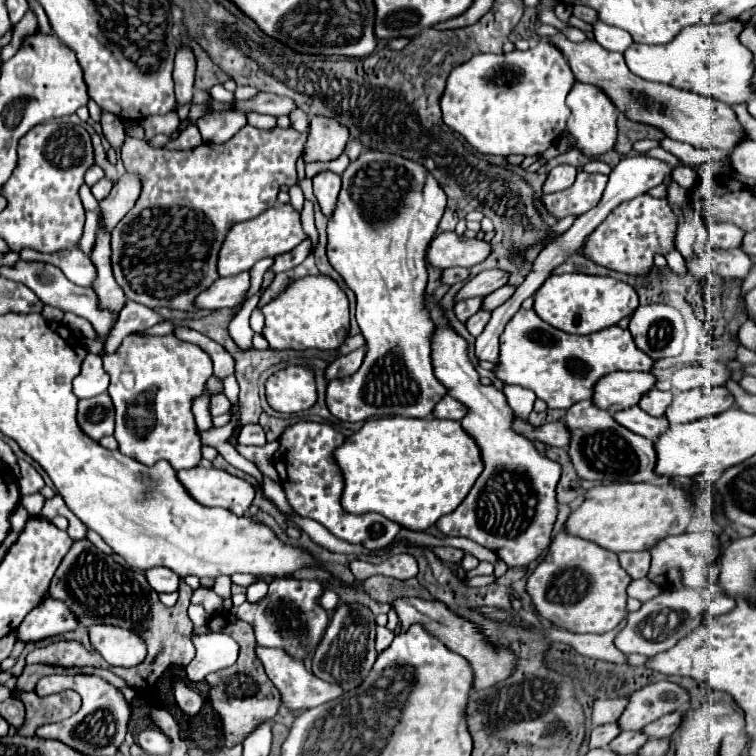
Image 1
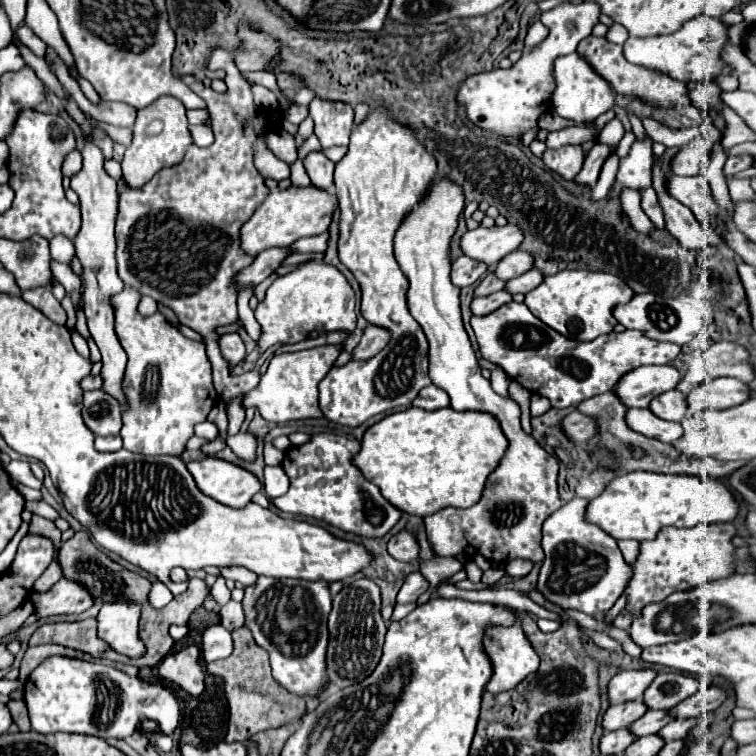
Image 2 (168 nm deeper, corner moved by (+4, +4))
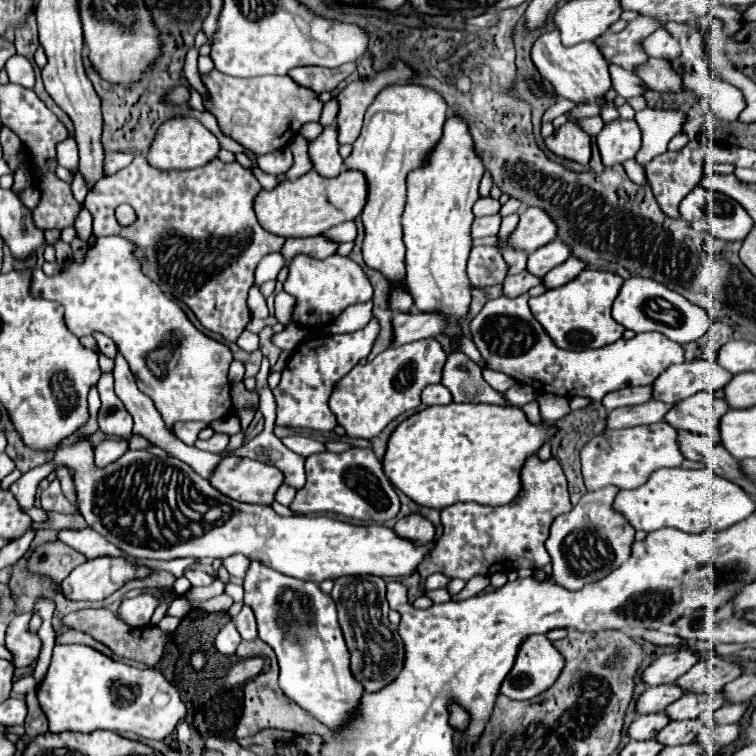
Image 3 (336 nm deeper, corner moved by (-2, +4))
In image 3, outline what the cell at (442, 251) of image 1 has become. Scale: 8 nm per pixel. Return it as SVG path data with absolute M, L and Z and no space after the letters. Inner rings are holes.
M524 208L520 212L518 226L506 240L498 238L496 246L500 252L512 246L512 250L524 250L530 254L536 248L548 244L554 236L556 236L556 224L548 218L548 214L544 214L544 210Z

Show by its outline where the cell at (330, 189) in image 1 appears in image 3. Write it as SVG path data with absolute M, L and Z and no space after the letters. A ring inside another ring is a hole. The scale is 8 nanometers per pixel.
M334 124L326 126L324 132L314 142L310 142L308 156L312 162L312 170L324 178L336 178L342 172L342 158L338 154Z

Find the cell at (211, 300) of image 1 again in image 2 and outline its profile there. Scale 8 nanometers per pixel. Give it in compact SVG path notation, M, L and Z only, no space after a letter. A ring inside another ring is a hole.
M270 248L270 250L264 250L262 254L256 256L254 264L248 266L246 270L242 270L238 274L238 290L242 286L256 286L260 284L262 280L266 280L270 274L276 272L276 268L292 254L292 248Z

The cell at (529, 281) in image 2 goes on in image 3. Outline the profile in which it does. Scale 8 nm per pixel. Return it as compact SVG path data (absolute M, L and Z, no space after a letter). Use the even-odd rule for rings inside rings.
M568 258L564 264L550 270L542 278L542 284L544 284L544 288L558 288L558 286L566 284L568 280L572 280L580 270L584 270L584 262L576 262L576 258Z

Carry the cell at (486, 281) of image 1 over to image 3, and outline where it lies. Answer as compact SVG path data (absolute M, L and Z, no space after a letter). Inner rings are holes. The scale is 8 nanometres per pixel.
M548 242L546 246L538 248L536 252L532 252L528 256L528 262L526 262L526 270L534 276L544 276L548 270L552 270L554 266L562 264L566 258L568 258L568 246L564 246L564 242Z

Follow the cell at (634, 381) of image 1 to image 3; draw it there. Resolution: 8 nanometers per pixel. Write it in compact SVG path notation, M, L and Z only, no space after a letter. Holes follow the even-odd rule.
M708 360L682 362L676 366L668 366L652 382L652 400L674 404L700 390L706 392L722 390L730 378L732 376L724 372L724 368L718 362Z

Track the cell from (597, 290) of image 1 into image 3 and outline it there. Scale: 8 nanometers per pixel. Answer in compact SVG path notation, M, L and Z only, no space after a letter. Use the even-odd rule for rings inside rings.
M584 270L568 284L546 290L540 296L530 298L530 310L538 322L542 322L548 336L556 342L556 346L566 350L586 350L586 348L600 348L606 344L616 342L624 334L624 326L620 326L610 310L616 294L620 292L622 278L612 272L598 272L598 270Z

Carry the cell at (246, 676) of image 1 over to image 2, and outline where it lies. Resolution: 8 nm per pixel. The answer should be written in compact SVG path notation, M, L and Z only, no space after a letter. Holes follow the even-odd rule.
M238 628L232 632L234 650L228 658L218 660L208 664L208 672L222 676L224 678L224 692L228 698L230 706L230 716L228 716L228 732L226 732L226 742L246 742L258 732L270 730L270 728L280 728L288 722L300 724L302 716L306 714L306 702L290 692L286 692L274 678L269 662L269 654L262 650L250 630Z

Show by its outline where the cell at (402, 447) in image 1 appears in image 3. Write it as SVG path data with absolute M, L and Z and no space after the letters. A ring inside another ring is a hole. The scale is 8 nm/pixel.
M446 404L424 408L396 426L388 438L382 470L388 480L420 506L442 510L456 502L500 506L520 490L520 468L554 434L548 424L534 426L516 406Z

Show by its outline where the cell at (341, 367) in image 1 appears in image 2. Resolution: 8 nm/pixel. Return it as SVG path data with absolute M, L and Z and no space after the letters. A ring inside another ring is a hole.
M368 324L368 328L364 330L364 336L358 344L358 348L354 350L354 360L368 360L374 354L378 354L386 342L390 342L390 330L382 328L382 326L374 326Z

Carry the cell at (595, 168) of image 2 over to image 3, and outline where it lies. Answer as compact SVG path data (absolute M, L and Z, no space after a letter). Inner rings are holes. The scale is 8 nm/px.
M614 120L598 134L598 150L606 168L620 166L640 150L640 128L634 120Z

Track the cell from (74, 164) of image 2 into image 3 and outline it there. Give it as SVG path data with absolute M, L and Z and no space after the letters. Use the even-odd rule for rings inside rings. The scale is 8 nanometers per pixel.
M70 136L64 142L60 142L58 146L58 164L68 168L70 172L78 170L78 148L76 148L76 140Z

